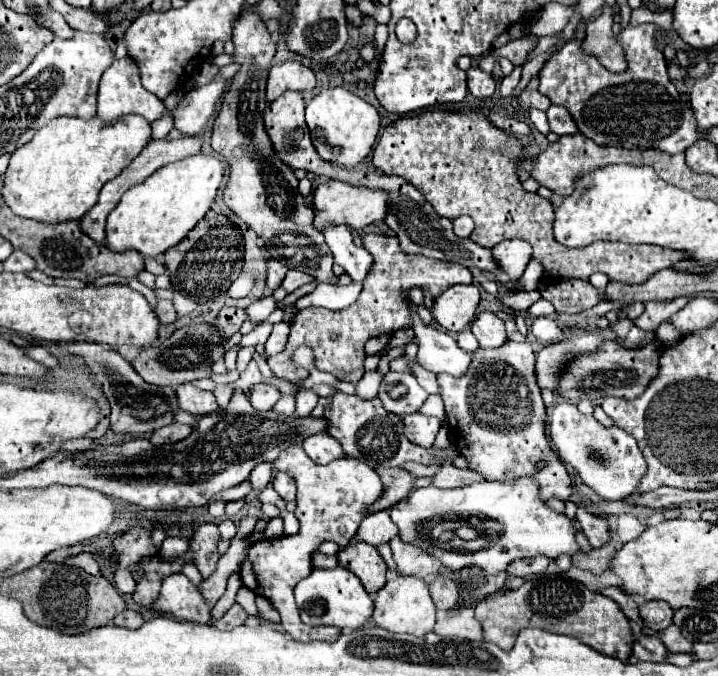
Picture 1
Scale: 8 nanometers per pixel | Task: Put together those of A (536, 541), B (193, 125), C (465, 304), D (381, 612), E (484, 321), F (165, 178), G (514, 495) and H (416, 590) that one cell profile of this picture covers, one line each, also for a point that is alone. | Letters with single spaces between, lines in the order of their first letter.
A G
B
C
D H
E
F

